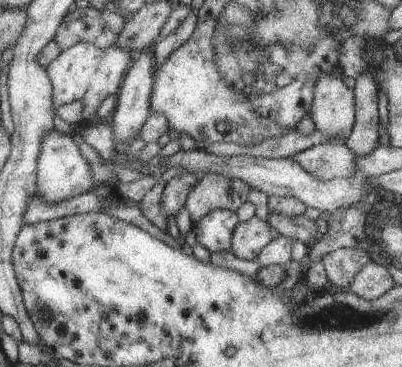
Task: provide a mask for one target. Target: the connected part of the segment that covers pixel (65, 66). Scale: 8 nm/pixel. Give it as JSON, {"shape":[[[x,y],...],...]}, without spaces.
{"shape":[[[78,42],[65,49],[48,67],[53,81],[57,108],[80,100],[92,83],[92,75],[100,67],[102,51],[90,42]]]}

